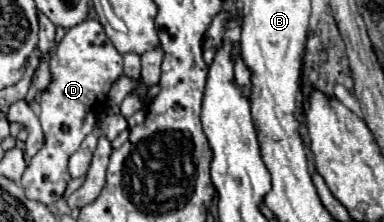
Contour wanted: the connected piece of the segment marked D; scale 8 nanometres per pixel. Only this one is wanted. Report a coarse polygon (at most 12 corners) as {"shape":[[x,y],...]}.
{"shape":[[100,21],[66,31],[40,97],[28,199],[62,199],[122,55]]}

